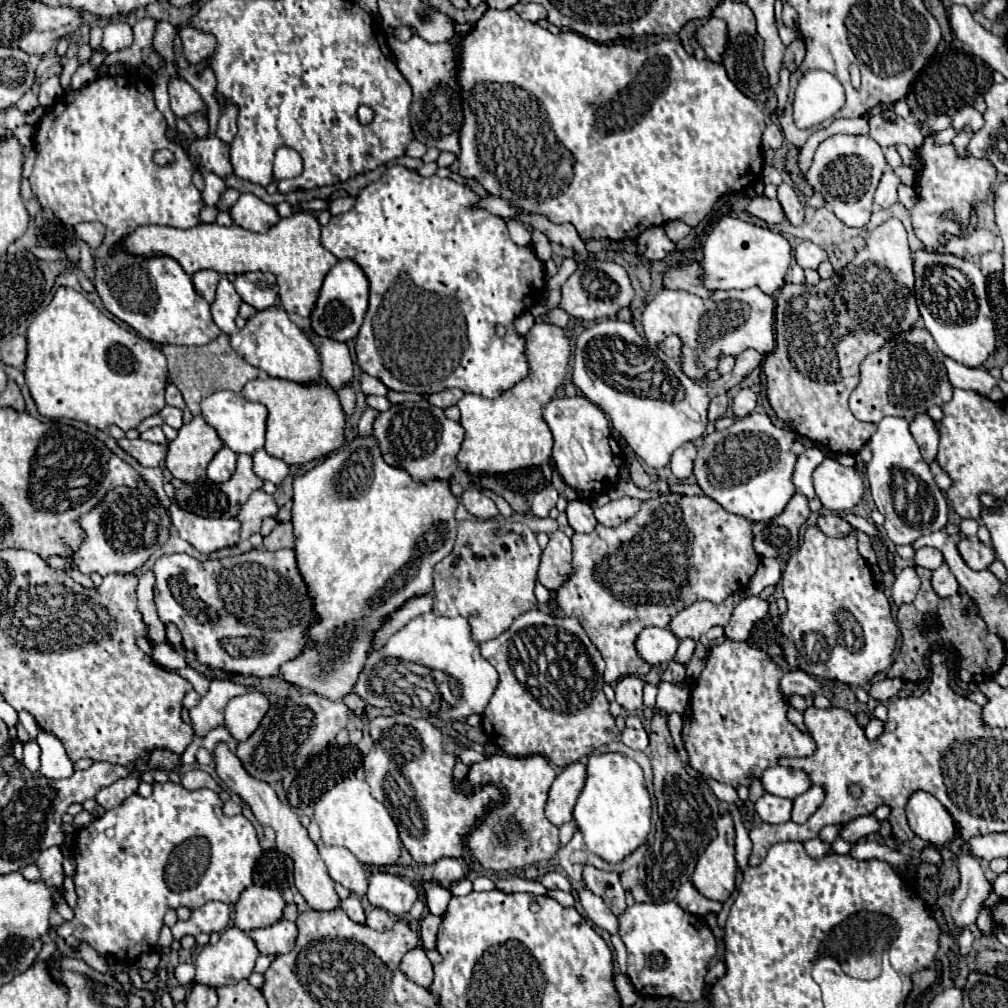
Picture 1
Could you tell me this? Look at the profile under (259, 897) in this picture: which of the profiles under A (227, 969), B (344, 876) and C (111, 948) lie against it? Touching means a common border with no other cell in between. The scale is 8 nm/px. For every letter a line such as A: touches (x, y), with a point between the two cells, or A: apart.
A: touches (240, 928)
B: apart
C: touches (241, 892)

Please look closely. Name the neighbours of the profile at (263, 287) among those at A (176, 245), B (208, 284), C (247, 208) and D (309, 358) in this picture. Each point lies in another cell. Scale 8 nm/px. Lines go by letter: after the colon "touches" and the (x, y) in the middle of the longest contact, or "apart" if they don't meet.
A: touches (268, 272)
B: apart
C: apart
D: touches (266, 307)

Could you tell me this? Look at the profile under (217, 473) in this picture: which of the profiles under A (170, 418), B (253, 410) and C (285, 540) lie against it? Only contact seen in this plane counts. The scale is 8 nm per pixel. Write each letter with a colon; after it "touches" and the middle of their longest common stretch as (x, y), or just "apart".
A: apart
B: touches (230, 449)
C: apart

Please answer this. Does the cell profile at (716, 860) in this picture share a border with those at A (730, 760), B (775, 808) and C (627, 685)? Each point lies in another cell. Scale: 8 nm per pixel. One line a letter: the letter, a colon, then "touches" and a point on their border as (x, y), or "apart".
A: apart
B: apart
C: apart

